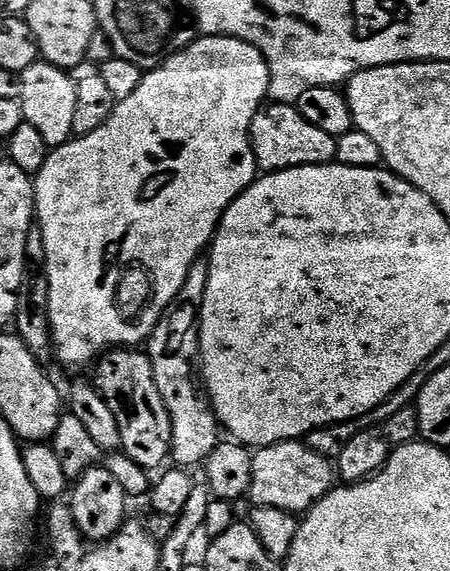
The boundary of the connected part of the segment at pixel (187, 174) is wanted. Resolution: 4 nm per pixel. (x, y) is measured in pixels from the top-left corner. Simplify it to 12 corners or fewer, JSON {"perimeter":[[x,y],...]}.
{"perimeter":[[201,36],[35,177],[56,359],[148,341],[258,179]]}

